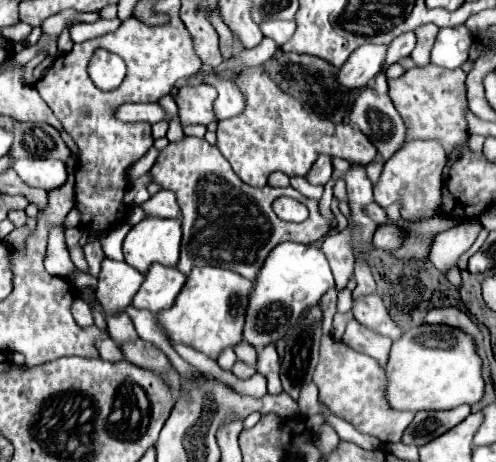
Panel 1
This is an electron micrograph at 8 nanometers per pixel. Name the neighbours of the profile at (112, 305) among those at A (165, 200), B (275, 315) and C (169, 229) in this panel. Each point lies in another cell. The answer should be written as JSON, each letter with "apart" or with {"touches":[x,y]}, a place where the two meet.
{"A":"apart","B":"apart","C":{"touches":[133,267]}}

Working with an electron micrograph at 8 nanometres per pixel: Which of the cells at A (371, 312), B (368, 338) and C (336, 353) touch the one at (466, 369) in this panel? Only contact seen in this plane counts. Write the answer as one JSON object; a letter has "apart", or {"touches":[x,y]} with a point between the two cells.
{"A":{"touches":[399,336]},"B":{"touches":[388,353]},"C":{"touches":[387,400]}}

